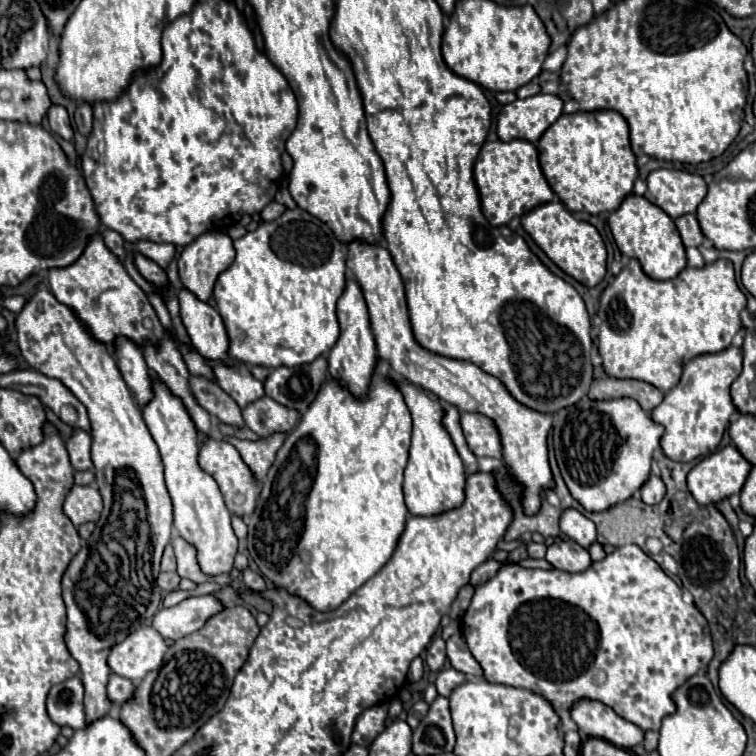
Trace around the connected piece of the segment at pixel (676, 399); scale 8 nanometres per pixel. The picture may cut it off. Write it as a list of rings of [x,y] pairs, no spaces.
[[[734,346],[716,354],[696,356],[684,366],[680,382],[664,394],[664,400],[650,414],[656,424],[666,428],[660,440],[664,456],[676,462],[692,462],[718,448],[722,434],[728,428],[728,420],[736,410],[730,400],[730,384],[738,378],[740,370],[742,352]]]

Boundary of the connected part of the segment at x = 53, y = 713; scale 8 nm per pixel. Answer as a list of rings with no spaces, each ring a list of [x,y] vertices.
[[[78,676],[68,678],[66,682],[56,684],[48,694],[48,716],[58,726],[70,726],[72,730],[80,730],[86,726],[84,718],[84,688]]]

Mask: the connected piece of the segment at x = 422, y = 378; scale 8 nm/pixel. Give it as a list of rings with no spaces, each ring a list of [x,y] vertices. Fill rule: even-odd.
[[[362,240],[350,242],[346,264],[354,272],[358,284],[362,286],[380,356],[390,362],[396,376],[410,380],[414,386],[420,386],[436,394],[440,400],[456,406],[458,410],[480,412],[482,416],[488,416],[494,422],[502,442],[502,460],[510,470],[510,474],[514,476],[514,480],[524,488],[522,494],[524,514],[526,516],[536,514],[542,506],[542,494],[554,488],[554,478],[548,464],[548,444],[546,444],[546,436],[552,426],[552,414],[540,414],[536,410],[518,404],[498,378],[482,372],[478,366],[428,352],[414,340],[412,326],[408,320],[404,284],[384,244],[380,242],[368,244]]]

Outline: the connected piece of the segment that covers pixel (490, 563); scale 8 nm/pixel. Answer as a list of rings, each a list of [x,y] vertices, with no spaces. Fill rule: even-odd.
[[[488,558],[484,564],[480,564],[480,566],[472,572],[472,576],[470,576],[470,586],[480,586],[480,584],[484,584],[486,580],[490,580],[490,578],[498,572],[500,566],[502,566],[502,564],[500,564],[498,560]]]

